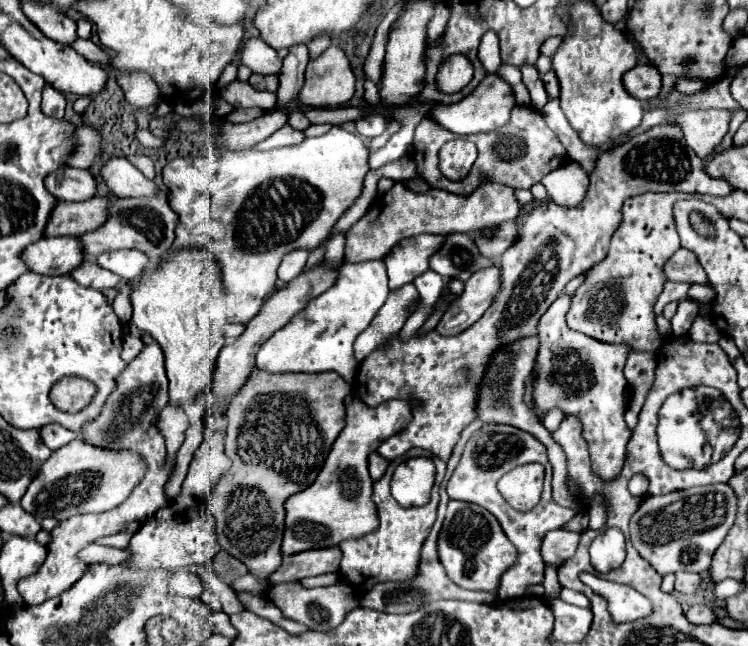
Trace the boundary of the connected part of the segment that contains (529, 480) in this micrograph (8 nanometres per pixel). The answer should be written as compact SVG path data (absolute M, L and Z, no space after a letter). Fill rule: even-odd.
M524 464L506 472L498 480L498 490L514 510L530 510L542 494L544 468L540 464Z

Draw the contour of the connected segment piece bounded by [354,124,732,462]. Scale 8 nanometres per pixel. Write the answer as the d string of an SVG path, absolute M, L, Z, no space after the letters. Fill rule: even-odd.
M660 124L646 130L640 136L634 136L632 140L628 140L626 144L614 150L602 152L596 160L594 170L588 176L590 178L588 192L578 206L564 208L546 200L540 206L532 208L532 212L520 224L518 240L502 256L502 262L500 262L502 284L500 284L498 296L494 298L492 306L484 312L484 316L476 324L472 324L466 332L444 338L432 330L426 336L412 336L408 342L400 342L396 336L392 344L388 344L388 348L380 348L380 352L372 352L372 356L360 362L356 372L354 392L368 406L378 406L380 402L390 398L402 398L412 404L412 422L400 434L384 440L378 448L378 454L382 454L388 460L394 460L406 454L410 448L424 448L444 462L450 458L452 448L460 438L460 432L476 418L476 410L474 410L476 388L484 376L484 368L492 352L512 340L536 334L536 320L540 320L540 316L548 310L548 306L558 298L566 282L570 282L578 274L584 274L588 268L592 268L592 264L600 262L606 256L612 234L616 232L622 220L622 204L626 198L638 196L644 192L706 192L712 196L724 196L730 192L732 186L728 182L716 180L706 172L706 164L712 156L698 158L692 152L692 148L688 148L680 140L678 134L682 134L680 128L672 124ZM414 400L422 400L422 406L416 406Z

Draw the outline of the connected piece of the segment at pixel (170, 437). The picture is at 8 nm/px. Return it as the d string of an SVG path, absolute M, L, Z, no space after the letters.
M168 404L160 412L158 428L160 428L160 432L166 438L166 448L168 448L168 460L166 462L170 462L170 466L172 466L172 464L176 464L176 452L182 446L184 432L188 428L188 418L186 418L184 408L182 406L174 408L172 404Z

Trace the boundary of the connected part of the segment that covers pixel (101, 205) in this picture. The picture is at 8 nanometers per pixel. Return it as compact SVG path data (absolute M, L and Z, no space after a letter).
M90 198L84 202L58 202L48 218L44 236L80 236L96 230L106 216L108 198Z

